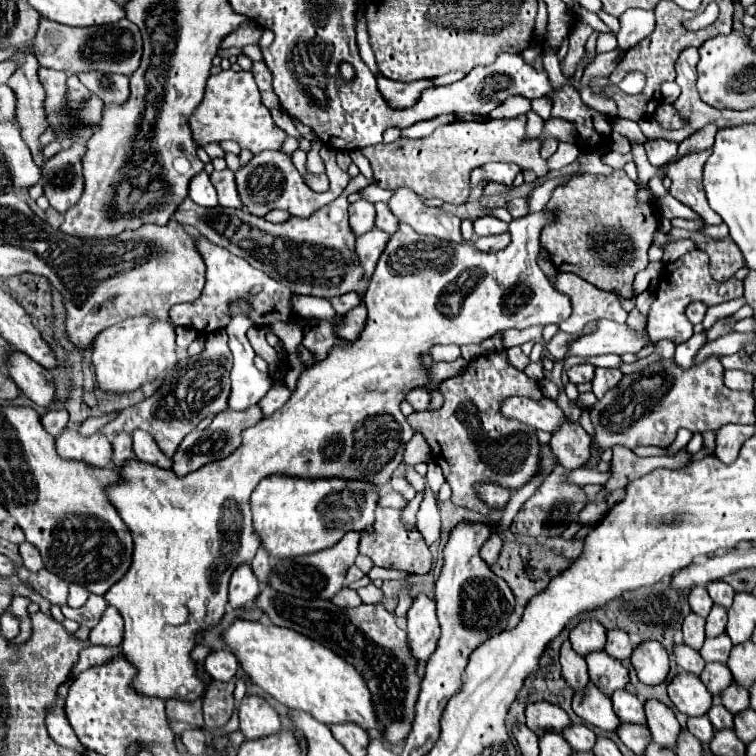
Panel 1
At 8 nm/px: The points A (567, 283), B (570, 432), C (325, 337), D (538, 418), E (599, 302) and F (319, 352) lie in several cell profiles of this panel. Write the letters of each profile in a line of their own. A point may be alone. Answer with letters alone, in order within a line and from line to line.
A E
B
C F
D

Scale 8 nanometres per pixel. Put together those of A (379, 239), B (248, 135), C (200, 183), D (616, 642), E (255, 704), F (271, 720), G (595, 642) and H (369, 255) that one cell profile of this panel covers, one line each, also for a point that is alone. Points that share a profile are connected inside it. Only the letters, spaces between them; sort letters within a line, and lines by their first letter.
A H
B
C
D
E F
G

